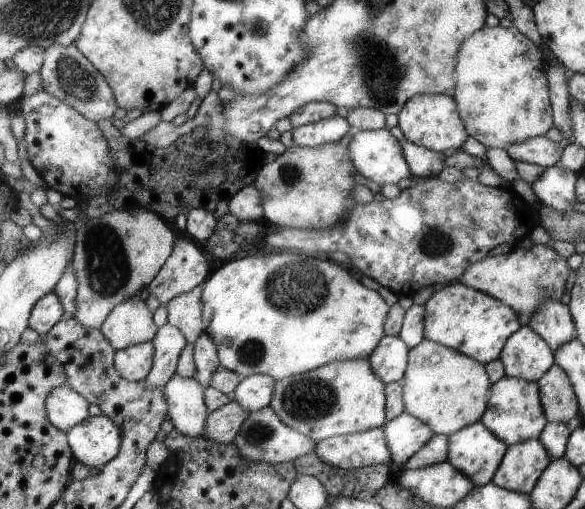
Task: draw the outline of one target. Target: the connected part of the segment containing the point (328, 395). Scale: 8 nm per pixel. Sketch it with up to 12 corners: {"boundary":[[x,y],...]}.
{"boundary":[[369,358],[280,379],[271,407],[319,443],[388,421]]}

